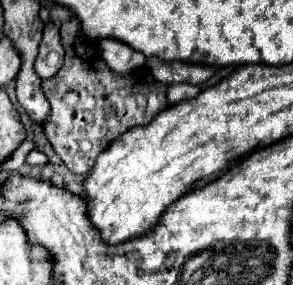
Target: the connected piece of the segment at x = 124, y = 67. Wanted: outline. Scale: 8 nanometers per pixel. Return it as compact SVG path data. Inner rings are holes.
M116 39L100 41L100 55L108 63L108 67L118 75L128 75L146 63L140 51L132 51L132 47L124 47L124 43L116 43Z

